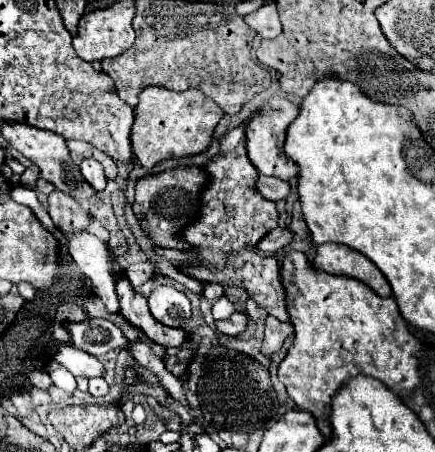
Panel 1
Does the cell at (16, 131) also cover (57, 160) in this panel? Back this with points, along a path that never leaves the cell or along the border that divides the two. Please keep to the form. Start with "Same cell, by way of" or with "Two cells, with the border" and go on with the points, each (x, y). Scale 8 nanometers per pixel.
Same cell, by way of (36, 146), (57, 159)

